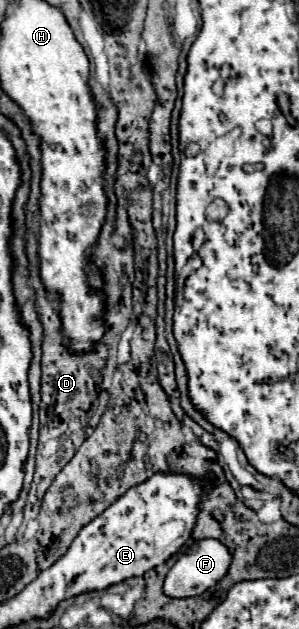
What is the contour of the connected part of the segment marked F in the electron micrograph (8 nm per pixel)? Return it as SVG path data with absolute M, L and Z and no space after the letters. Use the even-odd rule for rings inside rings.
M204 538L198 540L186 554L180 556L180 560L170 568L166 582L164 582L164 592L172 598L188 598L188 596L198 596L206 590L210 590L212 586L216 586L228 572L232 562L232 554L228 552L228 548L214 538Z

